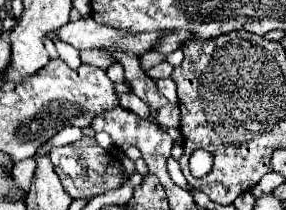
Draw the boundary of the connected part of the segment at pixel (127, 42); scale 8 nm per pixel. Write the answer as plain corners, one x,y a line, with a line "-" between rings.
84,16
78,22
68,22
54,30
56,38
60,42
66,42
74,46
76,50
90,50
90,48
100,48
100,46
114,46
124,52
132,52
136,56
142,56
148,52
154,42
160,38
160,34
150,32
150,34
128,34
122,30
112,30
106,26
96,24
90,16

